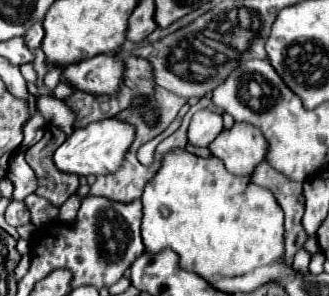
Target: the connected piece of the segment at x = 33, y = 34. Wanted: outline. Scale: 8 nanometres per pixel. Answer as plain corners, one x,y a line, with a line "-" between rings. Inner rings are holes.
35,23
35,25
27,31
27,35
25,35
27,47
29,47
29,49
37,49
37,47
41,45
41,41
43,41
43,35
45,35
43,25
41,25
41,23

